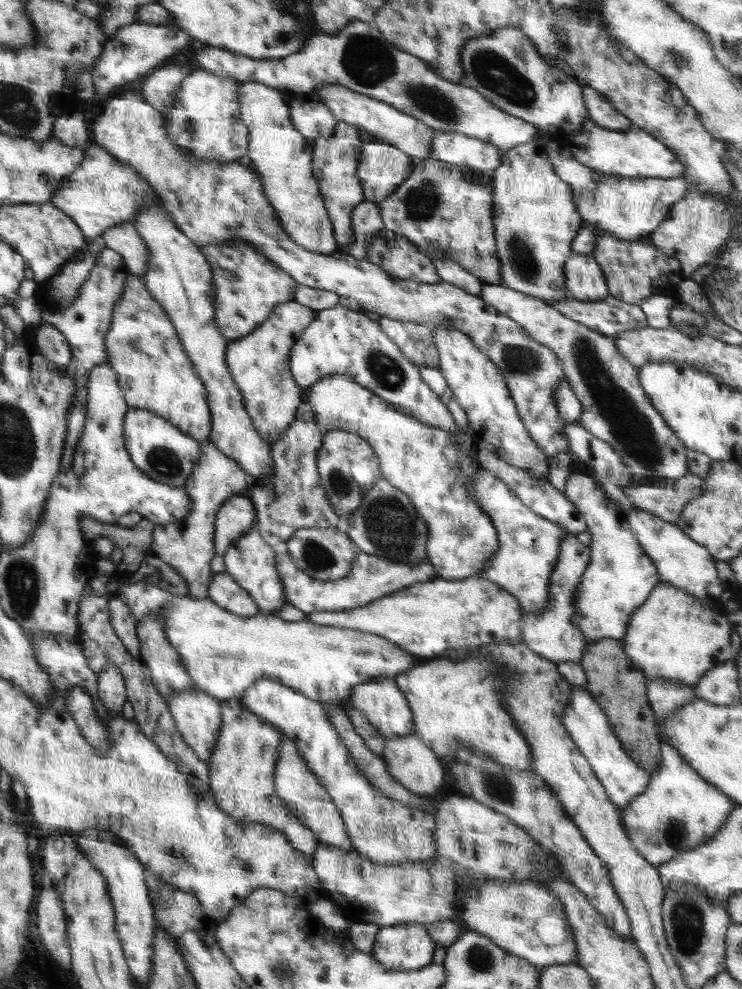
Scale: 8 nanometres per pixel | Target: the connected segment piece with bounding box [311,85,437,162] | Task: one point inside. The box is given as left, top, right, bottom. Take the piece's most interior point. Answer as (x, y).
(382, 121)

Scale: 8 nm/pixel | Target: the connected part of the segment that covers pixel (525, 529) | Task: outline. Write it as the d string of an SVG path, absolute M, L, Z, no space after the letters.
M479 466L469 485L471 494L477 498L482 511L492 519L498 533L498 552L487 561L485 570L478 577L491 580L503 586L514 595L522 610L536 614L548 608L550 602L550 574L555 570L560 557L560 542L570 532L556 523L536 514L515 496L504 481Z

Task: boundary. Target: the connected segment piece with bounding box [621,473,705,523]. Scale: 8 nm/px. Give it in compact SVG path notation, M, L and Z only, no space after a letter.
M685 473L677 479L657 479L639 486L630 484L621 490L637 509L675 523L684 505L700 496L704 480L696 474Z

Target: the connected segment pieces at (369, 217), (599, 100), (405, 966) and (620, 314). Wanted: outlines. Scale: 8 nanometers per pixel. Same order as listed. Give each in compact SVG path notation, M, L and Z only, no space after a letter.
M365 200L356 204L352 210L352 226L354 241L342 251L354 258L364 259L366 246L374 240L374 234L385 228L377 203Z
M589 87L583 88L583 99L588 109L589 120L606 129L626 130L632 122L623 114L620 114L616 108L599 93L596 93Z
M405 924L381 927L375 938L374 951L370 955L382 963L385 968L410 971L429 966L437 948L424 925Z
M566 292L564 299L554 302L554 308L586 328L606 336L615 337L622 331L640 329L640 320L630 315L630 303L618 300L612 295L597 301L584 302Z

